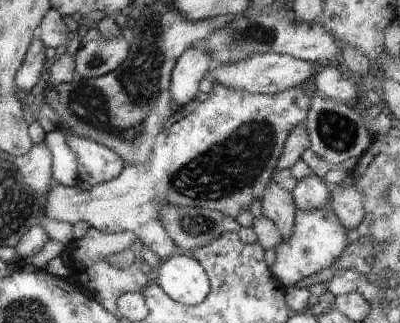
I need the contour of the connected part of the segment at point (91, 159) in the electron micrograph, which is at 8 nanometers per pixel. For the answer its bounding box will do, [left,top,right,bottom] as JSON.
[58,124,123,188]

